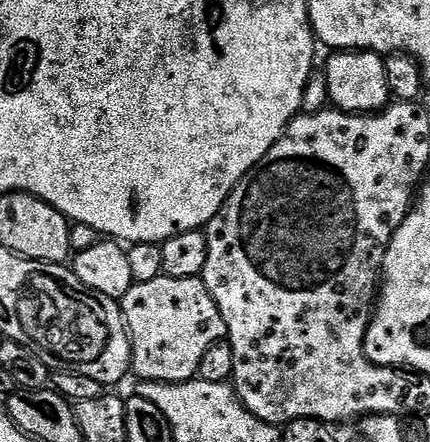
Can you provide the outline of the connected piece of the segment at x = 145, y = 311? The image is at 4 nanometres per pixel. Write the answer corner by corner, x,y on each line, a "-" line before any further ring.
159,275
154,281
133,283
122,300
124,323
128,327
128,336
132,342
132,370
144,383
185,383
199,376
202,357
214,344
227,336
226,321
210,297
203,278
175,279
169,275

